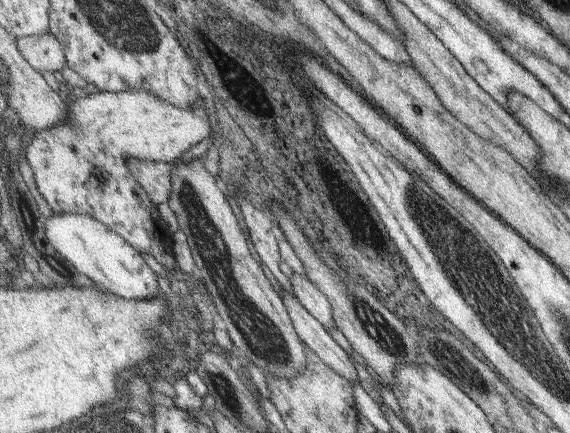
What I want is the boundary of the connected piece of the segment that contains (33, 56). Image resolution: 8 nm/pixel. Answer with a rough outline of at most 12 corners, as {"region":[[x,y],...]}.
{"region":[[53,34],[22,41],[37,70],[61,72],[69,61]]}

